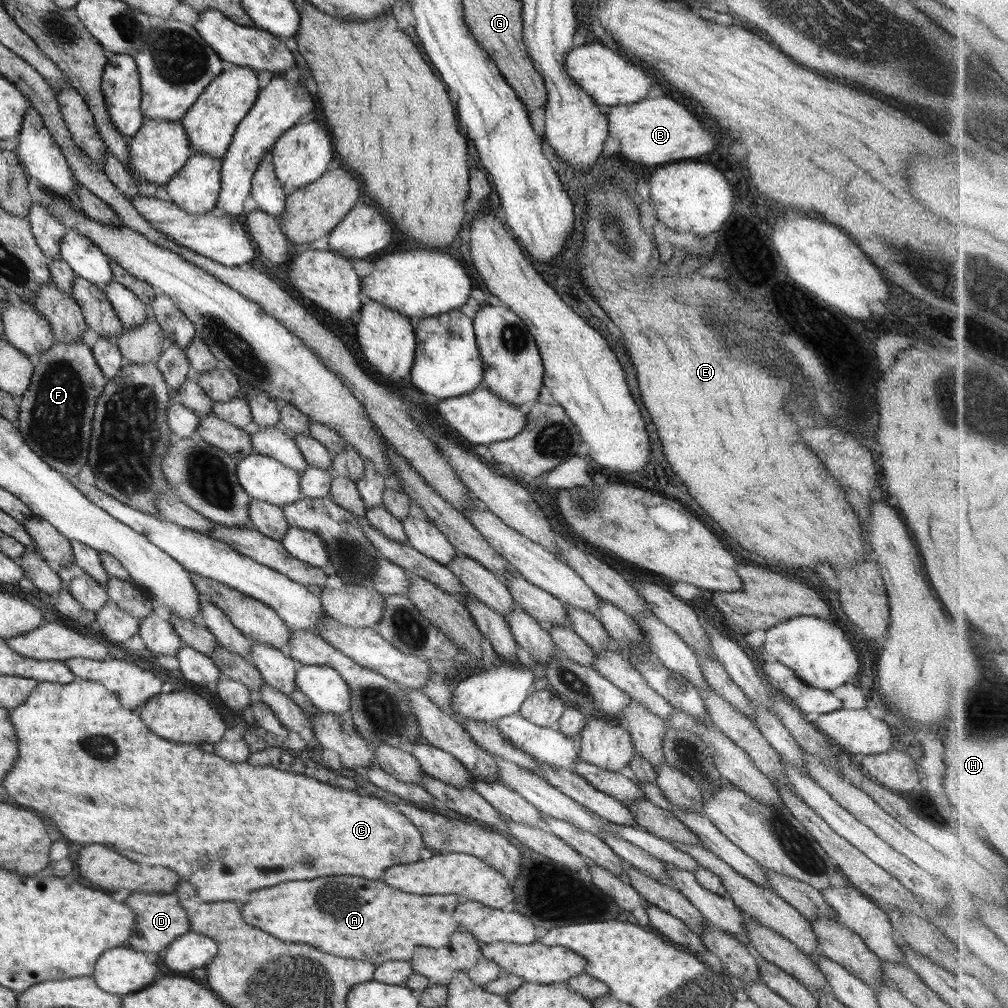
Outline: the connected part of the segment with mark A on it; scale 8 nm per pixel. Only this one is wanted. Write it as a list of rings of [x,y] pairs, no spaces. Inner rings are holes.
[[[322,876],[314,880],[282,882],[250,894],[241,906],[242,919],[283,942],[309,944],[327,954],[344,959],[362,960],[376,965],[383,962],[410,961],[417,947],[438,949],[447,946],[459,926],[454,917],[458,897],[448,895],[408,894],[388,886],[383,878],[368,880],[361,876]]]

